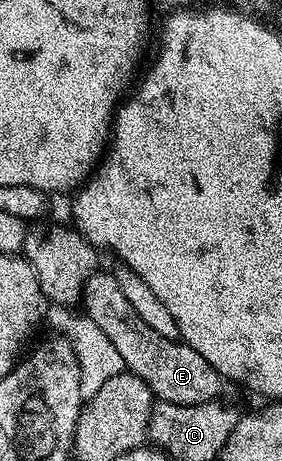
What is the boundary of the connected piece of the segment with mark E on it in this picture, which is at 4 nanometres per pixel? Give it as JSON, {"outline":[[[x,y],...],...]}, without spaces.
{"outline":[[[94,273],[86,281],[82,311],[90,321],[94,321],[94,325],[98,325],[98,329],[102,329],[102,333],[106,333],[106,337],[110,337],[114,349],[118,349],[118,354],[122,356],[125,368],[146,381],[153,396],[161,403],[193,407],[217,402],[226,387],[226,381],[214,370],[210,361],[206,361],[202,353],[187,343],[154,333],[154,329],[150,329],[150,325],[146,325],[146,321],[134,313],[130,301],[126,301],[115,274],[100,274]]]}

